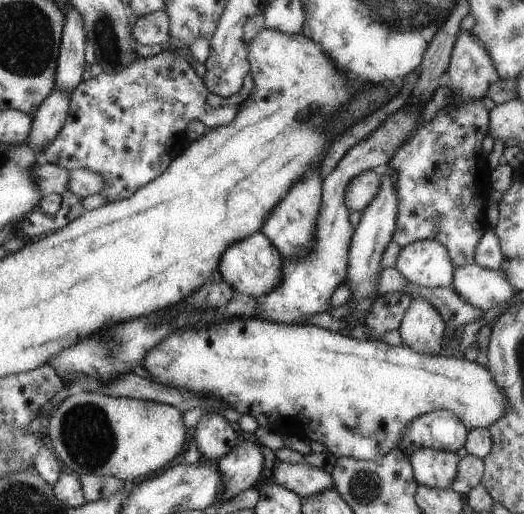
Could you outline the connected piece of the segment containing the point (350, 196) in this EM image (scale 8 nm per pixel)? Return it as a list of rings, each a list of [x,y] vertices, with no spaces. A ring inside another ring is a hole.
[[[375,170],[364,171],[352,177],[344,189],[344,205],[349,211],[361,212],[378,193],[380,189],[379,172]]]

